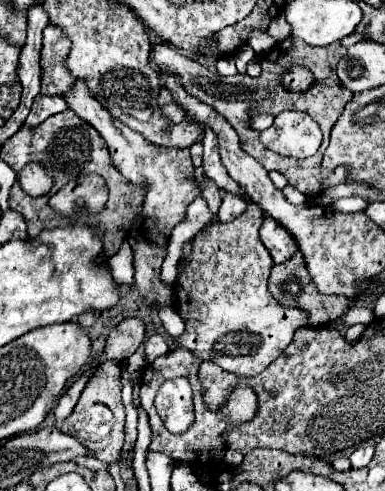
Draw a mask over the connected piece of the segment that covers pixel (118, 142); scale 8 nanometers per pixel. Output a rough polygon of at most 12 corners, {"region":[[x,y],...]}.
{"region":[[74,81],[62,95],[146,185],[144,237],[168,245],[200,197],[188,149],[158,147]]}

